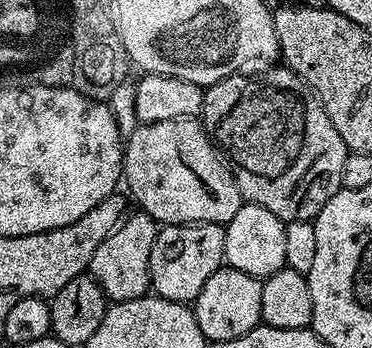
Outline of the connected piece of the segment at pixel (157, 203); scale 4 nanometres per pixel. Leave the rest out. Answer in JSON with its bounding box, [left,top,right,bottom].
[123,119,243,225]

